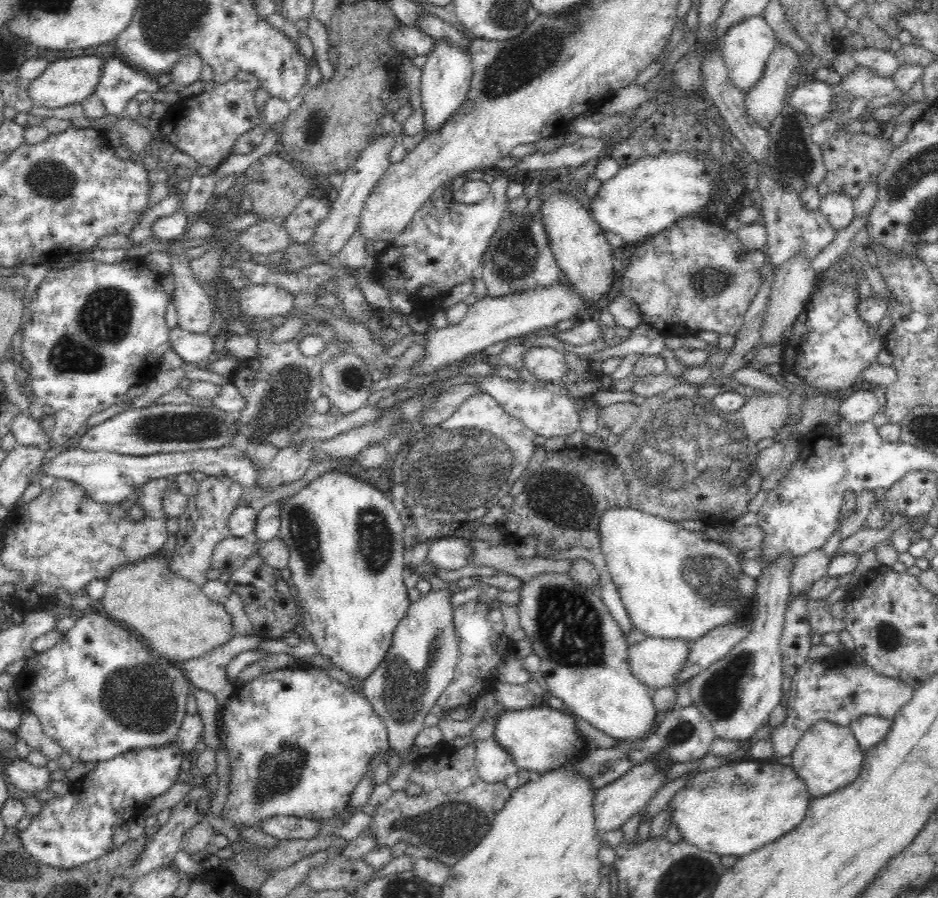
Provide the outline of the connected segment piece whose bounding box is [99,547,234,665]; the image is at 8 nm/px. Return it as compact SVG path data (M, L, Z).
M161 547L152 556L146 556L140 562L120 564L112 569L104 579L106 589L99 601L112 621L136 630L155 654L160 654L179 665L192 657L200 658L208 650L228 642L234 633L232 633L232 618L228 615L225 605L213 603L206 598L196 583L172 572L169 567L171 559L166 553L167 551Z

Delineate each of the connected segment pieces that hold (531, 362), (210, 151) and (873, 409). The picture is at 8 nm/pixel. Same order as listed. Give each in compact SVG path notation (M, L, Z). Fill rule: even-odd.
M528 346L523 362L523 367L540 381L554 383L560 381L567 374L566 360L564 360L563 354L554 348Z
M240 71L232 80L216 84L204 94L181 98L169 105L166 114L160 118L161 138L194 158L198 166L216 168L232 153L232 146L239 137L256 125L263 125L254 101L254 90L259 86L258 79L252 73Z
M861 385L848 393L839 409L842 419L856 424L872 420L879 412L880 404L872 392L872 387Z

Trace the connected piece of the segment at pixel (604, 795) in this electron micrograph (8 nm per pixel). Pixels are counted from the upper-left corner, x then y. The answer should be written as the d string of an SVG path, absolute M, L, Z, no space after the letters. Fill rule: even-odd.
M661 749L650 754L650 758L646 758L644 762L633 763L632 768L614 782L599 786L593 800L596 831L601 835L610 830L622 829L633 816L641 815L648 801L666 784L668 770L665 768L672 763L669 754Z

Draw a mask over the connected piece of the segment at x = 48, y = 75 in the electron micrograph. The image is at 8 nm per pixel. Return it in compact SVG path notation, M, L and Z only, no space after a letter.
M95 55L60 58L56 62L50 62L38 78L30 80L28 96L32 99L33 105L44 108L62 108L69 104L81 103L94 92L100 78L100 70L102 70L102 58Z

